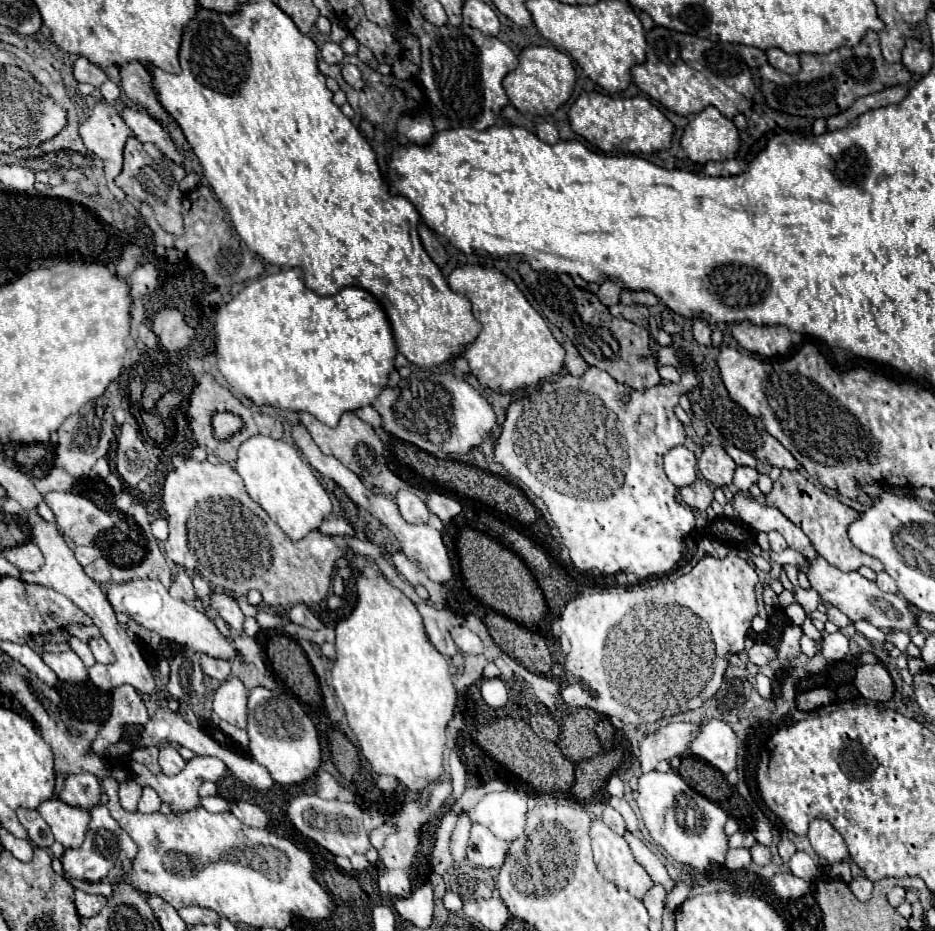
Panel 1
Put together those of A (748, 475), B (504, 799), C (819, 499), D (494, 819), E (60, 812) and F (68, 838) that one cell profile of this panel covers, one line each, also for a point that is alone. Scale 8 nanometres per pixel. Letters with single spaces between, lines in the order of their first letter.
A
B D
C
E F

